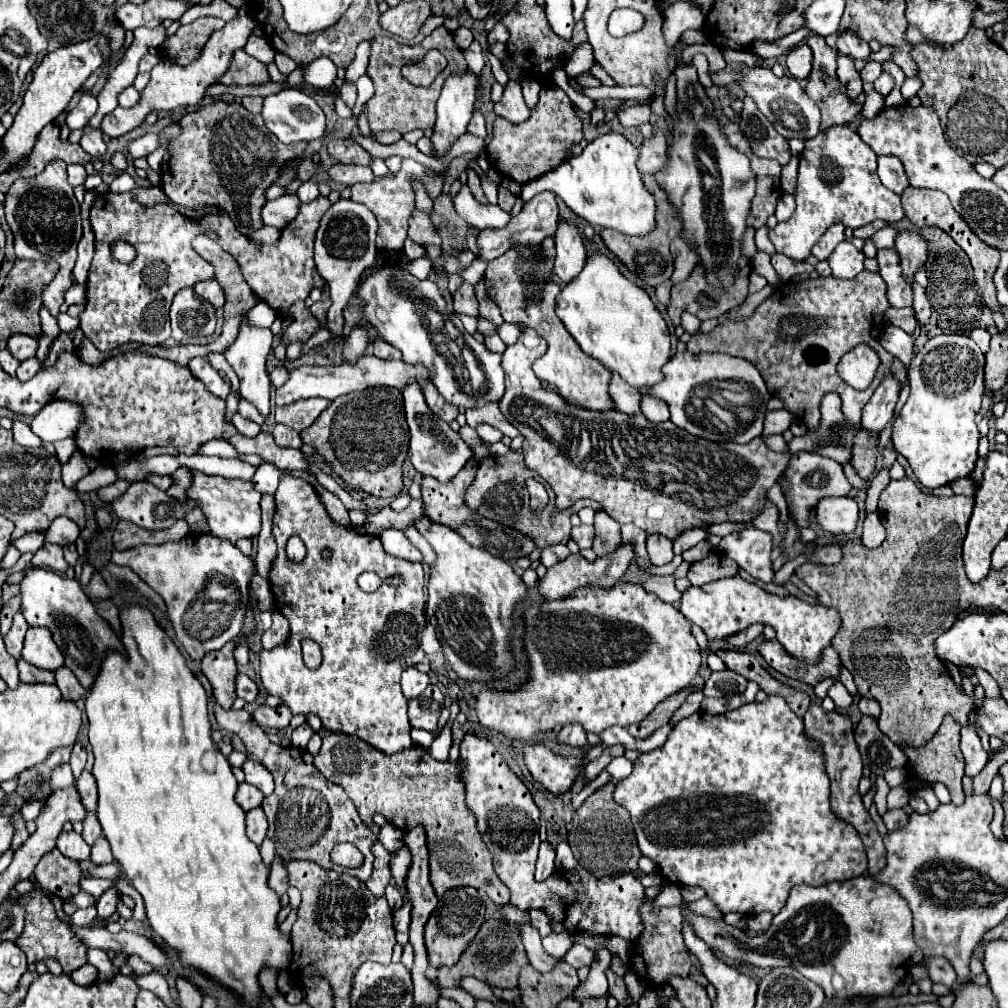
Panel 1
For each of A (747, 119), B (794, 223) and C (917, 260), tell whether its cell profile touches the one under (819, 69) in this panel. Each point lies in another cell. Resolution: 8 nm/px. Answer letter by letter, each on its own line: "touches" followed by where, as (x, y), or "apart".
A: apart
B: touches (833, 125)
C: apart

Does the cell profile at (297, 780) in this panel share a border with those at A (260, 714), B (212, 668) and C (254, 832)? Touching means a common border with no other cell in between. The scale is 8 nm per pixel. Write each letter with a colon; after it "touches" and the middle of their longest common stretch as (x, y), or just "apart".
A: touches (256, 722)
B: touches (222, 707)
C: touches (266, 819)

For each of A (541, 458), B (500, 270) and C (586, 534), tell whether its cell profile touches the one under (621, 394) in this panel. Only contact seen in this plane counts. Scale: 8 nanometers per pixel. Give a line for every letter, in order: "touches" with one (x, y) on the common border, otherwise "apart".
A: touches (627, 413)
B: touches (609, 393)
C: apart

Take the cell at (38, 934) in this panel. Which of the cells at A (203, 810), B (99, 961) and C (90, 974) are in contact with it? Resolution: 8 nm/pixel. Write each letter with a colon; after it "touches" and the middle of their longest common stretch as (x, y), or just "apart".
A: apart
B: touches (86, 955)
C: touches (78, 967)

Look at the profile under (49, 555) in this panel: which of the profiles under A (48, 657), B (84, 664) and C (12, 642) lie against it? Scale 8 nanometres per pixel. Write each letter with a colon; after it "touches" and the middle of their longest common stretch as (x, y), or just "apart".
A: apart
B: touches (47, 568)
C: apart

